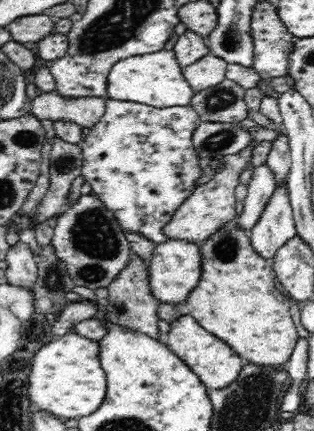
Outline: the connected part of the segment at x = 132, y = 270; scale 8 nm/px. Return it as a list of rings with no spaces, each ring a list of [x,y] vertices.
[[[133,256],[133,260],[117,275],[117,278],[108,286],[108,305],[104,319],[119,327],[143,333],[161,343],[165,343],[165,336],[159,333],[157,322],[160,318],[158,308],[161,304],[151,292],[148,281],[148,268],[141,257]]]

